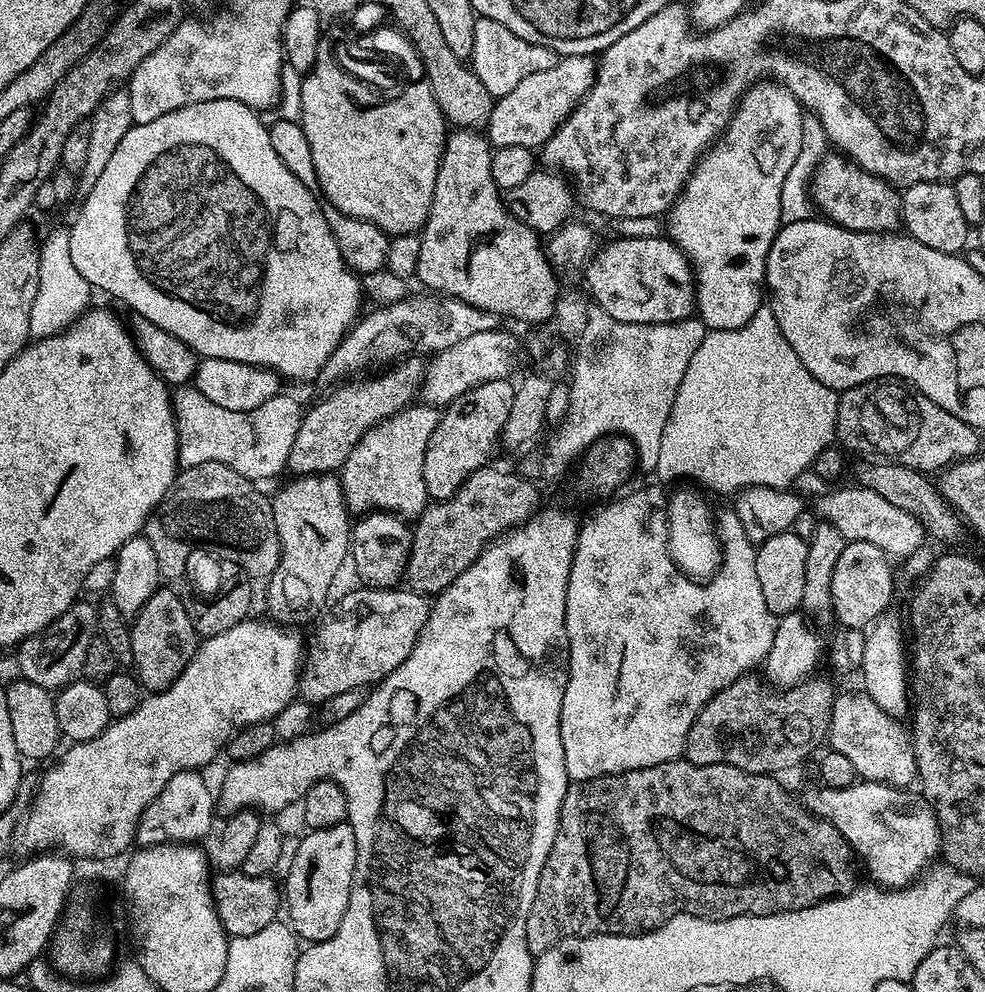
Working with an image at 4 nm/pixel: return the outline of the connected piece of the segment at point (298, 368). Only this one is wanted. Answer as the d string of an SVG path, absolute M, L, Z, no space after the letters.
M211 100L182 106L170 114L162 114L162 118L154 118L154 122L133 124L126 138L118 142L118 150L114 150L98 182L94 182L94 186L83 197L84 205L68 232L70 262L72 268L78 270L78 274L82 274L82 278L93 289L101 288L106 295L133 308L131 311L135 315L154 322L154 326L166 330L166 334L174 334L195 350L197 357L228 359L230 362L271 369L285 381L315 381L330 354L334 354L349 328L361 315L362 280L345 266L338 242L320 209L321 201L314 195L313 189L302 186L302 182L298 182L298 178L286 170L282 158L278 158L278 154L274 154L274 146L270 146L268 124L256 116L259 116L257 109L247 108L242 102Z

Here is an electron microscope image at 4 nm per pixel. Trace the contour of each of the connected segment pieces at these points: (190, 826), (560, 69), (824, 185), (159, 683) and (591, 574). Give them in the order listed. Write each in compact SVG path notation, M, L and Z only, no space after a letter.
M199 771L179 772L162 786L162 790L146 806L140 815L136 827L135 843L140 846L153 844L190 844L200 842L213 831L212 804L214 808L214 792L208 789L208 784L203 780Z
M561 56L550 70L538 70L538 74L530 74L510 90L510 94L499 97L492 105L490 122L486 129L489 145L493 149L502 146L526 146L536 150L554 135L562 126L567 116L580 105L580 100L592 89L596 80L597 61L591 56Z
M828 154L811 182L812 203L833 224L855 232L896 232L901 227L901 193L881 176L870 174L842 154Z
M161 586L154 594L150 594L150 598L146 598L146 606L138 610L138 614L130 624L132 629L131 667L134 669L136 679L140 681L141 689L149 693L160 692L163 688L170 687L178 678L178 674L186 670L190 658L196 653L198 647L198 634L190 622L190 614L186 614L183 595L179 591L176 593L172 588L175 587Z
M652 482L652 485L650 485L650 486L649 486L649 488L640 488L640 489L638 489L638 490L637 490L637 492L628 492L628 491L625 491L625 492L624 492L624 493L623 493L623 495L624 495L624 494L625 494L625 496L624 496L624 497L622 497L622 498L621 498L621 500L616 500L616 499L613 499L613 500L612 500L612 501L611 501L611 502L608 502L608 503L612 503L612 502L613 502L613 504L608 504L608 505L606 505L606 506L605 506L605 508L604 508L604 509L602 509L602 510L601 510L601 512L596 512L596 513L594 513L594 514L593 514L593 516L592 516L592 517L590 517L590 518L589 518L589 520L588 520L588 521L586 521L586 522L585 522L585 524L584 524L584 521L583 521L583 523L581 523L581 524L580 524L580 525L579 525L579 529L580 529L580 533L579 533L579 534L578 534L578 538L577 538L577 539L576 539L576 549L575 549L575 550L574 550L574 562L573 562L573 563L572 563L572 565L571 565L571 566L570 566L570 582L569 582L569 583L568 583L568 589L567 589L567 590L566 590L566 622L565 622L565 623L564 623L564 625L565 625L565 626L566 626L566 630L567 630L567 631L568 631L568 681L567 681L567 682L566 682L566 694L562 694L562 714L561 714L561 715L560 715L560 733L561 733L561 734L562 734L562 755L563 755L563 757L565 757L565 758L566 758L566 774L567 774L567 775L568 775L568 778L569 778L569 781L572 781L572 782L579 782L579 781L581 781L581 780L593 780L593 779L594 779L594 778L598 778L598 777L599 777L599 776L612 776L612 775L613 775L613 774L614 774L614 773L616 773L616 772L629 772L629 771L630 771L630 770L634 770L634 769L635 769L635 768L645 768L645 767L646 767L646 766L654 766L654 765L655 765L655 764L661 764L661 763L662 763L662 762L670 762L670 761L671 761L671 760L675 760L675 759L677 759L677 757L679 757L679 756L680 756L680 755L681 755L681 752L682 752L682 745L683 745L683 743L684 743L684 739L685 739L685 738L686 738L686 734L687 734L687 733L688 733L688 731L689 731L689 730L690 730L690 726L691 726L691 725L692 725L692 723L693 723L693 722L695 722L695 720L696 720L696 716L697 716L697 714L698 714L698 713L700 713L700 711L701 711L701 710L702 710L702 706L706 706L706 702L710 702L710 698L714 698L714 694L718 694L718 693L719 693L719 692L721 692L721 691L722 691L722 690L726 690L726 686L730 686L730 682L734 682L734 681L735 681L735 680L736 680L736 679L738 679L738 678L739 678L739 677L740 677L740 676L747 676L747 675L749 675L749 673L751 673L751 672L752 672L752 671L753 671L753 669L755 669L755 668L752 668L752 667L754 667L754 666L755 666L755 664L756 664L756 667L757 667L757 666L760 666L760 665L763 665L763 663L764 663L764 659L765 659L765 658L766 658L766 654L767 654L767 653L768 653L768 651L769 651L769 650L770 650L770 642L774 642L774 630L775 630L775 629L776 629L776 620L775 620L775 619L774 619L774 617L773 617L773 615L772 615L772 612L771 612L771 610L769 610L769 609L768 609L768 607L767 607L767 606L766 606L766 598L765 598L765 597L764 597L764 595L763 595L763 594L762 594L762 585L760 585L760 583L758 583L758 566L757 566L757 565L756 565L756 549L757 549L757 545L756 545L756 544L755 544L755 543L754 543L754 542L753 542L753 540L752 540L752 539L751 539L751 538L749 538L749 536L748 536L748 535L747 535L747 534L746 534L746 530L745 530L745 529L744 529L744 527L743 527L743 526L742 526L742 522L741 522L741 521L740 521L740 519L739 519L739 518L738 518L738 514L737 514L737 513L736 513L736 511L735 511L735 510L728 510L728 513L726 513L726 514L725 514L725 516L724 516L724 530L723 530L723 526L722 526L722 549L723 549L723 560L722 560L722 561L721 561L721 563L720 563L720 568L719 568L719 569L717 569L717 571L716 571L716 573L715 573L715 576L713 576L713 578L712 578L712 579L709 579L709 580L708 580L708 581L707 581L707 582L701 582L701 581L700 581L700 580L699 580L699 579L692 579L692 578L691 578L691 577L689 577L689 576L688 576L688 575L685 575L685 574L684 574L684 573L683 573L683 572L681 572L681 571L680 571L680 570L679 570L679 568L677 568L677 567L676 567L676 564L675 564L675 562L674 562L674 561L673 561L673 560L672 560L672 558L671 558L671 554L669 554L669 553L668 553L668 501L669 501L669 497L668 497L668 496L667 496L667 495L666 495L666 492L663 492L663 490L662 490L662 489L660 489L660 488L659 488L659 487L660 487L660 488L663 488L663 487L661 487L661 485L660 485L660 484L659 484L659 483L656 483L656 482Z

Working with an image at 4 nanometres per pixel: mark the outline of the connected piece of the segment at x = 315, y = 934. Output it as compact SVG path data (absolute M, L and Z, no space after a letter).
M345 823L335 824L334 826L326 826L325 828L311 829L300 840L300 845L296 848L296 853L292 856L292 865L288 868L288 877L285 878L284 884L282 880L282 900L286 905L286 912L288 908L287 923L290 925L297 937L304 942L315 942L317 940L328 940L338 930L338 926L342 926L342 914L346 914L346 906L350 902L350 890L352 889L352 879L354 878L354 870L356 869L356 843L354 842L354 830Z

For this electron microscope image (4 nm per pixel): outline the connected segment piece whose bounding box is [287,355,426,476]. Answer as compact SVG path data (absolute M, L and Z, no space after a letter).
M419 355L410 356L381 371L384 372L381 376L372 376L369 380L352 378L333 387L325 400L318 401L301 415L294 446L288 455L287 471L296 476L314 476L332 474L343 468L346 458L350 458L350 450L358 446L369 428L398 414L417 399L425 367Z

